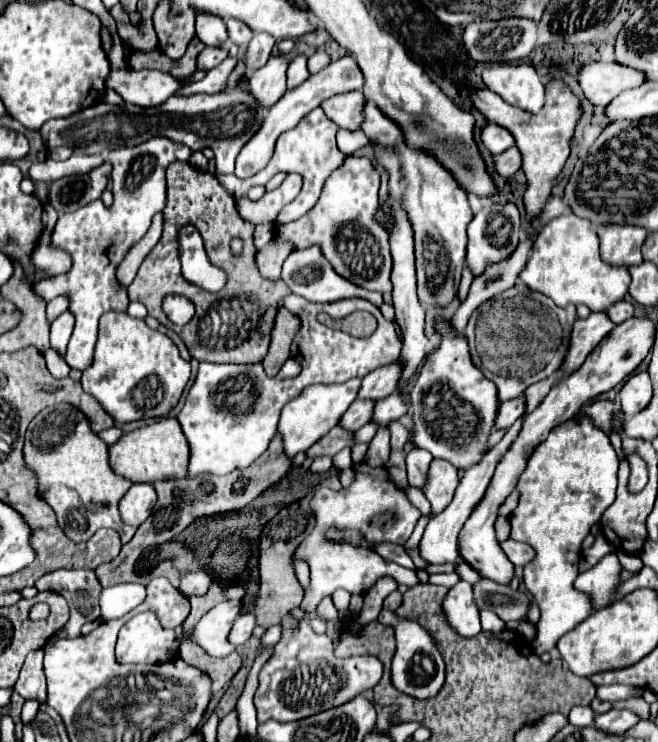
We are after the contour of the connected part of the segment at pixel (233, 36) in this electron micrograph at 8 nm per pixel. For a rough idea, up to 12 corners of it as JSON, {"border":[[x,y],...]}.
{"border":[[228,19],[230,41],[238,47],[250,43],[250,27]]}

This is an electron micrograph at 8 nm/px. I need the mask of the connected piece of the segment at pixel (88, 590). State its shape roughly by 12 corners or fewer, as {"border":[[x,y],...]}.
{"border":[[58,569],[36,583],[68,601],[72,623],[60,637],[78,637],[100,617],[100,583],[94,571]]}

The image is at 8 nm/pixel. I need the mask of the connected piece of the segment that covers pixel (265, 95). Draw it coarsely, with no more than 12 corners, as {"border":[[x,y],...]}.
{"border":[[286,59],[250,75],[250,95],[270,109],[286,93]]}

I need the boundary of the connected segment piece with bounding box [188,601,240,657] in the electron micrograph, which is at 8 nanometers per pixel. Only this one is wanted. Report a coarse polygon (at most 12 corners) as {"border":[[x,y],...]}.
{"border":[[240,601],[212,607],[190,631],[208,655],[224,657],[236,647],[226,635]]}

